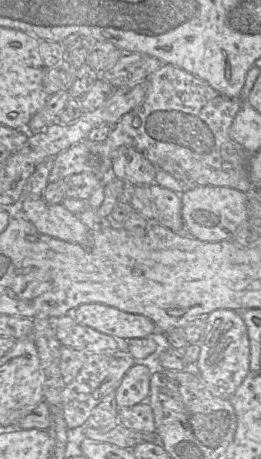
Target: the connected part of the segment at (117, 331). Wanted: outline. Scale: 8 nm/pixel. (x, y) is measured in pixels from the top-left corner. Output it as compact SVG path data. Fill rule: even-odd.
M101 303L81 304L67 312L78 324L120 338L145 338L157 331L155 323L140 314Z

